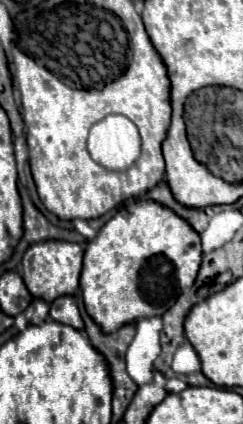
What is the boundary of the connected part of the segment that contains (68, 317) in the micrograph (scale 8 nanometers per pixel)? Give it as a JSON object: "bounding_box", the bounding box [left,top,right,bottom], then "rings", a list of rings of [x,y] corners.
{"bounding_box":[50,297,84,329],"rings":[[[58,297],[52,305],[50,305],[50,317],[54,321],[64,321],[64,325],[72,325],[74,329],[84,329],[82,317],[78,313],[76,301],[72,297]]]}

